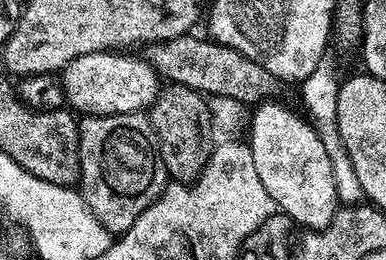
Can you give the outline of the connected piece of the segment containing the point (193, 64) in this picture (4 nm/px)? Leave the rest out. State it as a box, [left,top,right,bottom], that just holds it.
[144,33,288,105]

